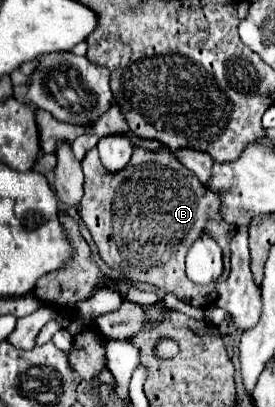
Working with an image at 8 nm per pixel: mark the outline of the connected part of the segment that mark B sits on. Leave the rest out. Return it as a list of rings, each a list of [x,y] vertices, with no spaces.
[[[95,147],[81,163],[85,173],[85,193],[79,203],[79,215],[95,239],[101,259],[111,269],[119,269],[131,281],[151,283],[193,307],[209,307],[215,303],[215,285],[197,285],[187,279],[185,251],[203,231],[209,231],[223,249],[223,279],[227,279],[229,241],[235,235],[235,227],[217,215],[219,197],[207,191],[203,183],[165,149],[133,151],[129,165],[117,173],[107,173],[101,167]]]

